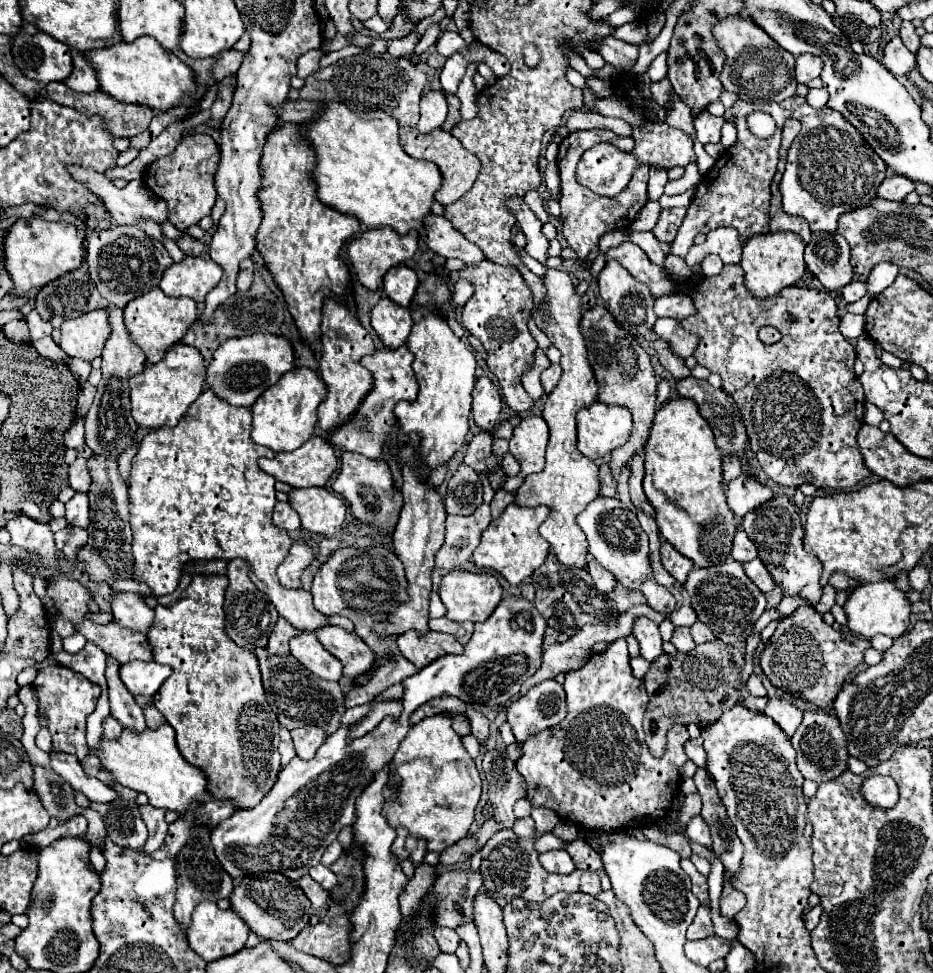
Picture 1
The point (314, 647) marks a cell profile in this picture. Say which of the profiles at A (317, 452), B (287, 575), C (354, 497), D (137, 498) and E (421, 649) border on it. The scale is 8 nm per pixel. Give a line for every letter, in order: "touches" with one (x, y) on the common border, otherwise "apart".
A: apart
B: apart
C: apart
D: touches (308, 632)
E: apart

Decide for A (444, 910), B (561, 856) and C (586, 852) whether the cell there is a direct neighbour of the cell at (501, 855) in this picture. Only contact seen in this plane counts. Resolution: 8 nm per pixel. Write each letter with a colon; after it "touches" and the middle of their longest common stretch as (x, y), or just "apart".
A: touches (482, 878)
B: touches (552, 872)
C: touches (587, 870)

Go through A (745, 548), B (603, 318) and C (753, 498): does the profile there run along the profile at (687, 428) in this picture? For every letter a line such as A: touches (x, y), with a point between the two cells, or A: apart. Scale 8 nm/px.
A: touches (732, 540)
B: touches (649, 431)
C: touches (729, 506)

